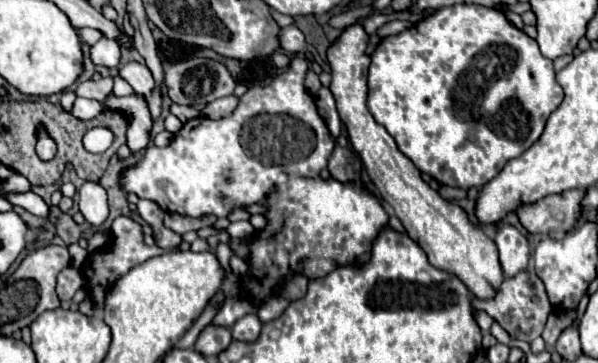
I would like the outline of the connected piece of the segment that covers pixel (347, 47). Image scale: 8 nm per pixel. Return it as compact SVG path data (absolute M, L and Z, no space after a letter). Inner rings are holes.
M360 22L350 24L342 30L342 34L328 48L328 62L332 68L330 90L338 104L340 120L348 128L350 144L354 152L362 158L362 164L376 184L384 202L388 202L396 216L402 220L408 236L420 244L420 248L428 254L432 266L456 274L476 298L492 298L498 286L502 284L502 268L498 262L498 250L492 238L476 226L468 214L450 200L442 198L436 190L432 190L420 176L420 170L398 150L394 138L382 128L370 110L366 108L366 72L370 66L370 56L366 54L368 34Z

